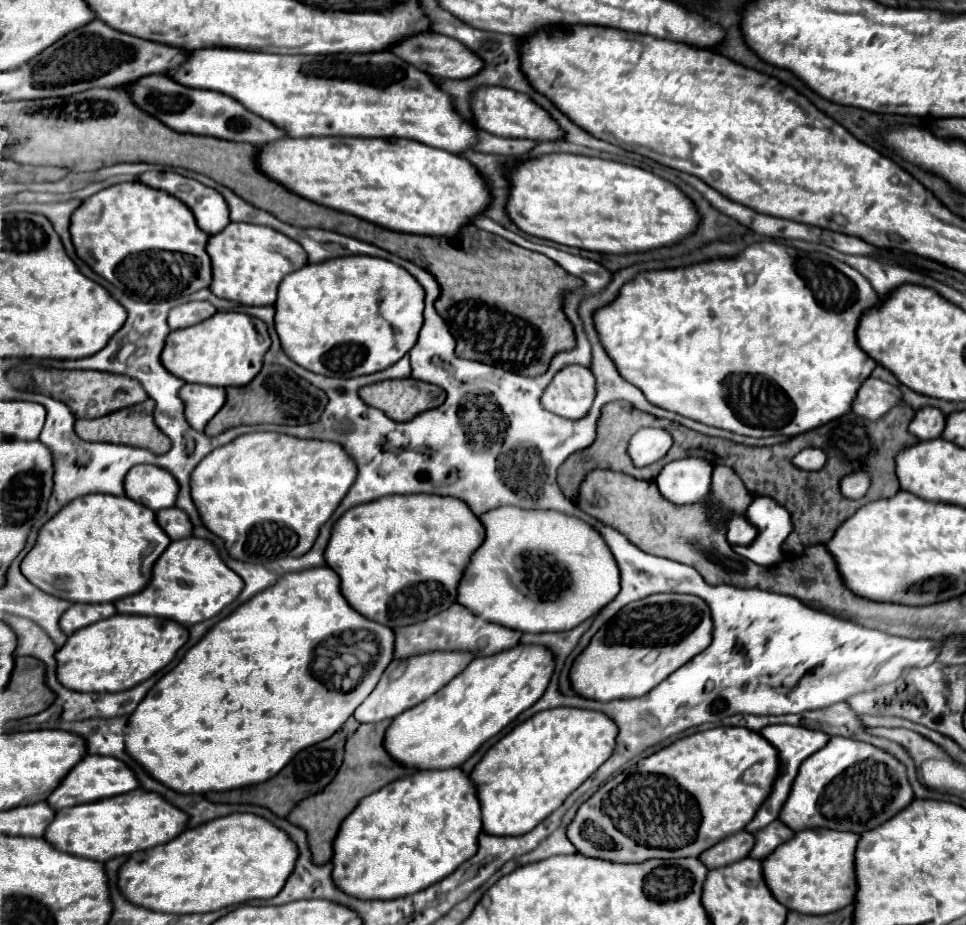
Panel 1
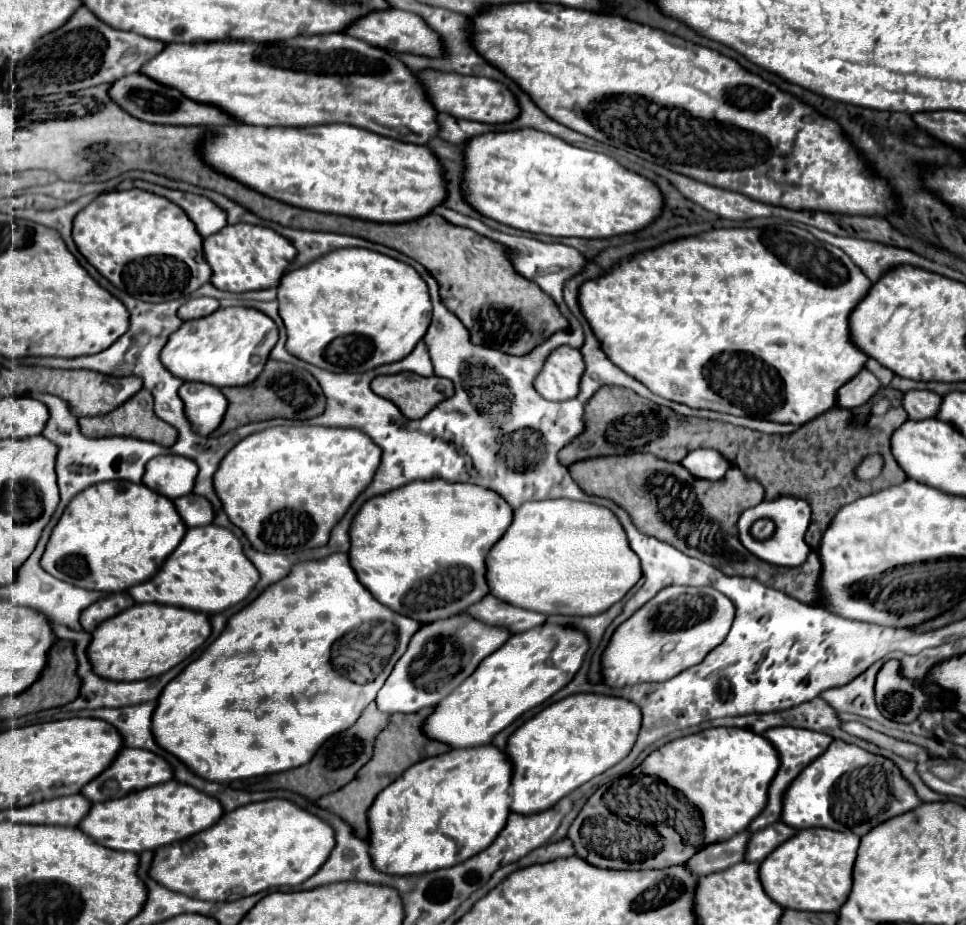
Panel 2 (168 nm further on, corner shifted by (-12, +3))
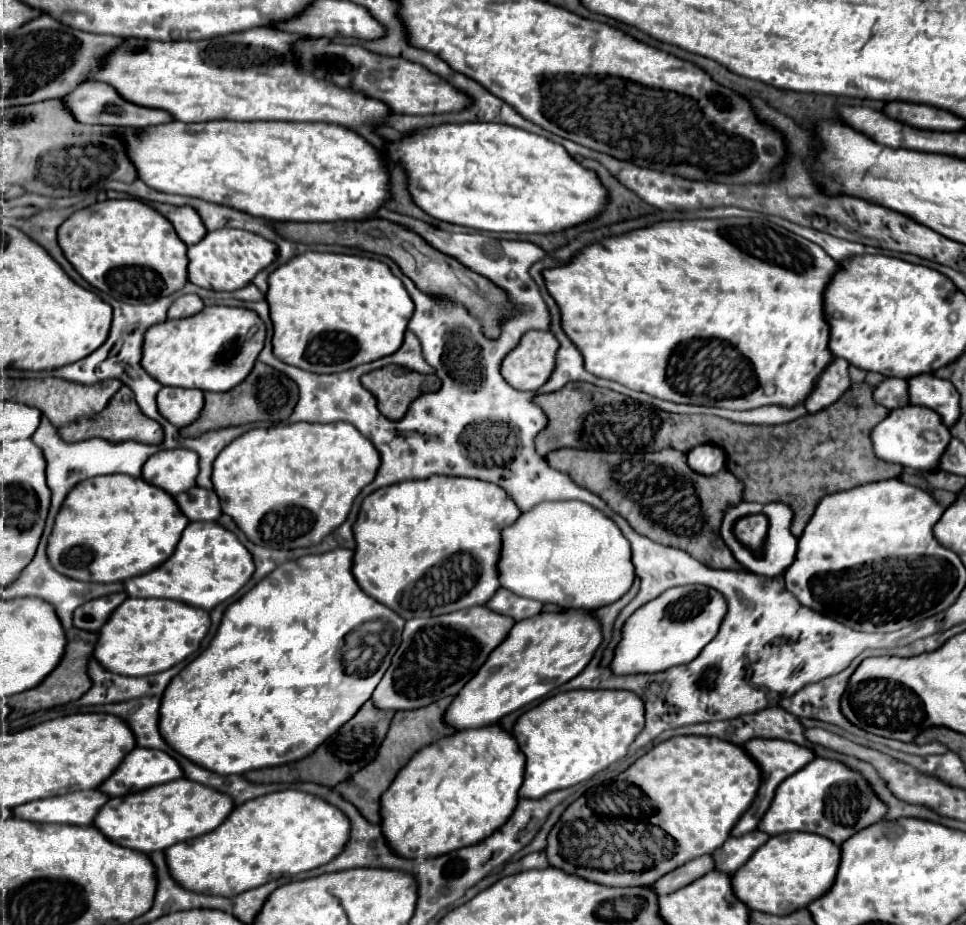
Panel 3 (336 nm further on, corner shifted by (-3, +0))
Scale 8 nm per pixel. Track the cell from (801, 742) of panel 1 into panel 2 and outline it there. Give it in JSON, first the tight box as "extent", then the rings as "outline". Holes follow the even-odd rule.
{"extent":[748,726,832,832],"outline":[[[780,726],[780,728],[776,728],[776,730],[766,730],[766,732],[764,732],[764,738],[776,748],[776,752],[778,752],[778,756],[780,756],[780,768],[778,768],[774,780],[770,782],[770,792],[768,792],[768,804],[766,804],[766,808],[764,808],[762,814],[756,816],[756,818],[750,822],[750,826],[748,826],[748,830],[752,830],[752,832],[758,832],[758,830],[766,828],[768,824],[772,824],[772,822],[776,822],[776,820],[780,818],[780,812],[782,812],[782,796],[784,796],[786,788],[788,788],[788,786],[792,784],[792,780],[794,780],[812,760],[816,760],[816,758],[830,746],[830,742],[832,742],[832,738],[828,738],[828,734],[820,734],[820,732],[804,730],[804,728],[790,728],[790,726]]]}

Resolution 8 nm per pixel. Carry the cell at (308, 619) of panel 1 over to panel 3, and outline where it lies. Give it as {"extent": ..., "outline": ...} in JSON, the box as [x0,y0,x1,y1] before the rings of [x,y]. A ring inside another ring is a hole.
{"extent":[159,549,405,775],"outline":[[[333,549],[321,555],[305,555],[295,561],[283,563],[273,573],[269,573],[263,581],[259,581],[251,591],[247,591],[241,599],[237,599],[227,607],[219,631],[213,637],[211,645],[171,679],[171,685],[167,685],[161,699],[159,733],[179,755],[187,757],[195,765],[213,771],[217,775],[243,775],[255,769],[277,767],[291,761],[299,761],[309,753],[313,753],[327,737],[331,737],[341,725],[345,725],[359,711],[359,707],[371,697],[373,689],[379,685],[383,673],[391,663],[391,657],[399,649],[405,621],[395,611],[377,603],[375,599],[371,599],[361,591],[361,587],[351,575],[351,559],[353,559],[353,551]]]}

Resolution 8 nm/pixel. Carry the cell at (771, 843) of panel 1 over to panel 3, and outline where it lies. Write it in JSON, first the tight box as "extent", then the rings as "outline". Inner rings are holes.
{"extent":[713,829,769,873],"outline":[[[755,829],[743,837],[729,837],[715,853],[713,853],[713,859],[715,859],[715,867],[719,871],[725,871],[725,873],[735,873],[739,867],[743,867],[751,855],[761,847],[765,845],[769,839],[769,835],[761,829]]]}

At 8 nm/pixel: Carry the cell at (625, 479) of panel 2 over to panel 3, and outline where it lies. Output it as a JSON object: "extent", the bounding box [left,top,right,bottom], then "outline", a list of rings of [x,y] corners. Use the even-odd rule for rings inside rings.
{"extent":[547,449,745,569],"outline":[[[559,449],[547,455],[547,463],[557,471],[567,473],[577,485],[599,495],[615,513],[627,519],[639,535],[661,545],[683,549],[713,569],[743,569],[719,537],[719,523],[723,521],[727,507],[737,505],[743,499],[745,489],[729,471],[719,471],[711,477],[699,475],[689,469],[685,453],[675,449],[637,455]]]}

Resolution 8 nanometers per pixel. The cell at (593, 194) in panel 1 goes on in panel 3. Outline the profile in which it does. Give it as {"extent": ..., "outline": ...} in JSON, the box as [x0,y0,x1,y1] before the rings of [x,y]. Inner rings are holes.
{"extent":[385,123,609,233],"outline":[[[463,123],[439,125],[411,133],[399,143],[389,143],[385,151],[389,161],[401,161],[409,175],[413,201],[431,217],[471,229],[493,233],[559,233],[569,227],[597,219],[607,203],[609,193],[599,175],[585,169],[561,145],[499,123]]]}

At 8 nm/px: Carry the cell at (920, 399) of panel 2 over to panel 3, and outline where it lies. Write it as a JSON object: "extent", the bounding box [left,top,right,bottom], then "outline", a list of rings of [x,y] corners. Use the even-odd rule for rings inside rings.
{"extent":[875,379,909,411],"outline":[[[885,379],[875,387],[875,403],[887,407],[889,411],[909,405],[909,385],[903,379]]]}

